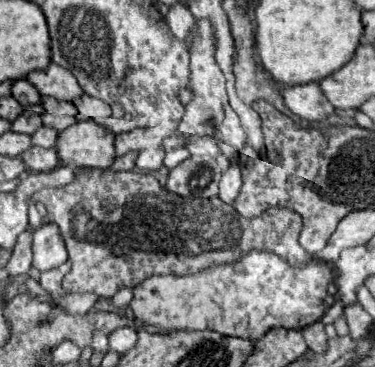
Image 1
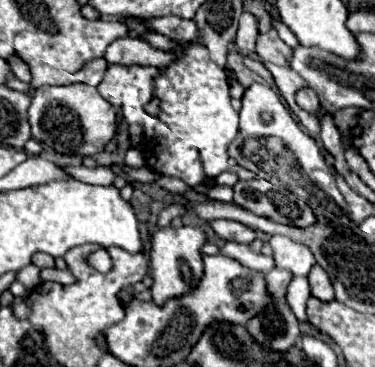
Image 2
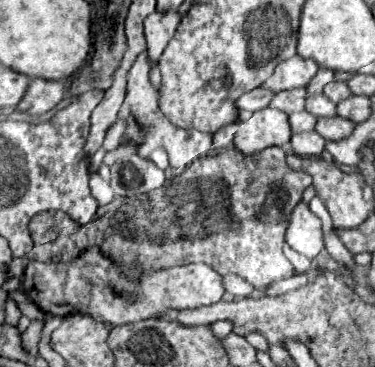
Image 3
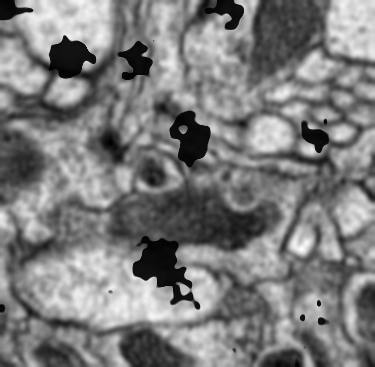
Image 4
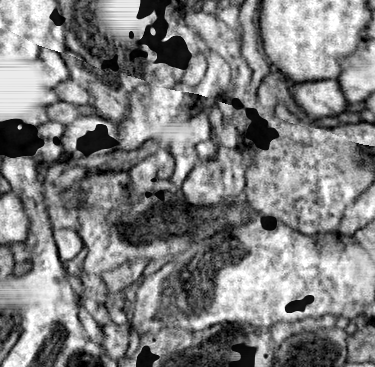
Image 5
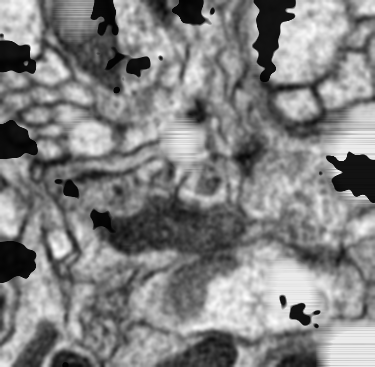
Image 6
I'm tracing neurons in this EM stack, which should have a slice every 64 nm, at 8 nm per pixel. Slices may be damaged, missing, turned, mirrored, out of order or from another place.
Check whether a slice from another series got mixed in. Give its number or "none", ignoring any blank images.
2

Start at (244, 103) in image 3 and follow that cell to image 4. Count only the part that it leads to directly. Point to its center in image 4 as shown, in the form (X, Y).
(288, 91)

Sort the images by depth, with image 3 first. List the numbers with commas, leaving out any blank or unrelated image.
3, 1, 4, 6, 5

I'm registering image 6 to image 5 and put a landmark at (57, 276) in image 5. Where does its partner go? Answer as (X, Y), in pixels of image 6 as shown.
(48, 277)

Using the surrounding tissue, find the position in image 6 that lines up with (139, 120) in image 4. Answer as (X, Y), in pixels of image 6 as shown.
(226, 129)

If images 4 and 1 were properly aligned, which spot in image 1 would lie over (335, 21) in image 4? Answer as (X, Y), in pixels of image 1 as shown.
(32, 40)

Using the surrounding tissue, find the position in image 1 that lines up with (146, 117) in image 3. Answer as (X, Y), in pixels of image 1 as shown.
(207, 122)

